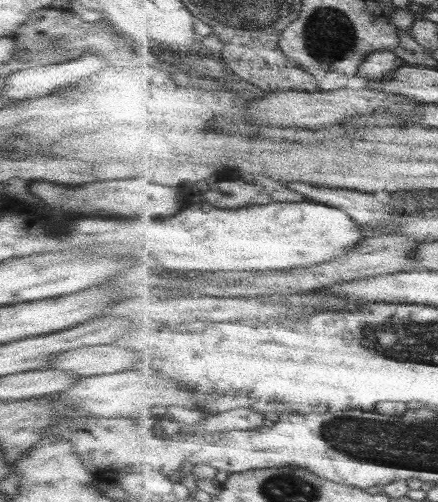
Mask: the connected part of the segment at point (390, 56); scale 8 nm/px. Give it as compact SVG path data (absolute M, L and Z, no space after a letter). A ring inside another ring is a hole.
M380 50L372 52L368 59L363 62L358 75L366 83L381 83L395 75L395 71L406 66L406 60L400 57L396 51Z

